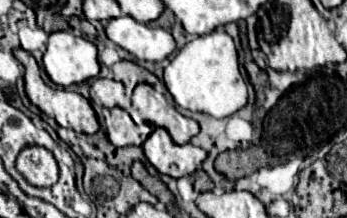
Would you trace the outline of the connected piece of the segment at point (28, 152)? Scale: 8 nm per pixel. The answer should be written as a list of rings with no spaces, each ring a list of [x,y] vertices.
[[[39,145],[25,147],[19,153],[17,171],[35,187],[51,187],[59,179],[59,169],[53,153]]]

